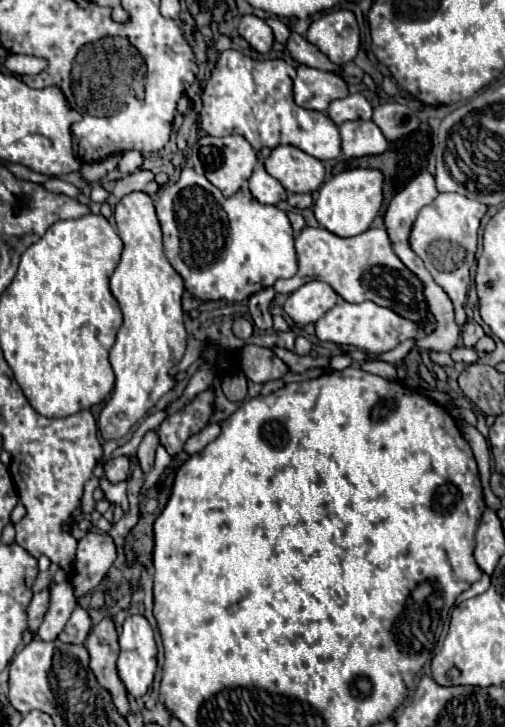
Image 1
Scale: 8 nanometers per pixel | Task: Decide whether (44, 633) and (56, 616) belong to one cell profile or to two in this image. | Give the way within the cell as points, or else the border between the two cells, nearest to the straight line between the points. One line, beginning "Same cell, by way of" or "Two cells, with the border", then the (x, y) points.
Same cell, by way of (53, 627)

